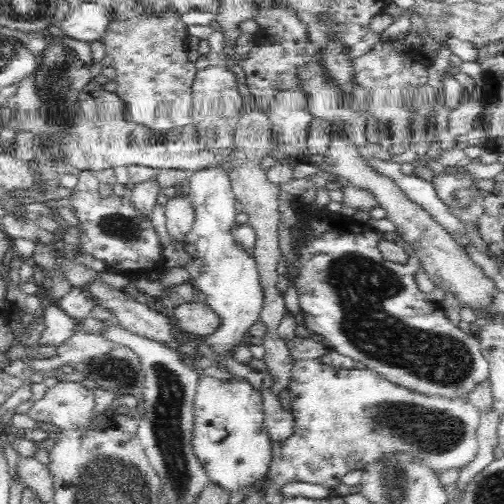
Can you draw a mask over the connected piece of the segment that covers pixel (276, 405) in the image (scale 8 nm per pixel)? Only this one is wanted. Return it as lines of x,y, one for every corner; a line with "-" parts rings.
270,386
260,388
260,397
264,405
264,427
273,441
281,441
292,434
292,413
288,412

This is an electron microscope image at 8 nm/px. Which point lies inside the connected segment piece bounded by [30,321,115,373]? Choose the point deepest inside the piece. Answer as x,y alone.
82,345

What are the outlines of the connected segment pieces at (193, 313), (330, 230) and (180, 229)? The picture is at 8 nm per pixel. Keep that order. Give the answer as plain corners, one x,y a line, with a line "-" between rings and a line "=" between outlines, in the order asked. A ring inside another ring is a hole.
188,301
187,303
177,304
173,311
178,326
186,334
204,336
206,333
211,333
219,323
216,313
206,302
=
295,201
296,224
288,228
288,236
294,244
298,262
298,288
300,312
310,334
324,336
329,349
357,361
414,392
429,396
466,397
468,392
489,376
489,364
480,350
480,341
475,335
465,333
444,315
439,302
429,301
420,291
415,274
422,269
418,256
399,234
377,233
359,223
346,213
334,213
327,208
314,208
314,204
-
380,240
390,240
406,250
410,260
404,265
384,260
378,250
=
185,192
177,194
165,204
165,227
174,242
184,242
192,228
194,215

